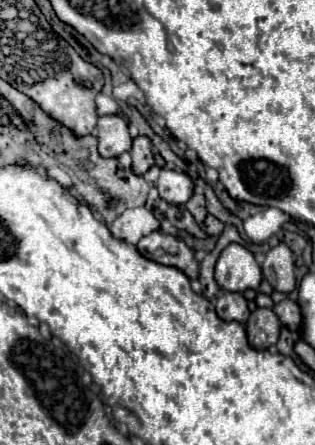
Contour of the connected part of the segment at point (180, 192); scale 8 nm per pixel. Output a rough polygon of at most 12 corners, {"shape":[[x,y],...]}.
{"shape":[[162,169],[156,189],[162,199],[182,205],[194,183],[182,171]]}

